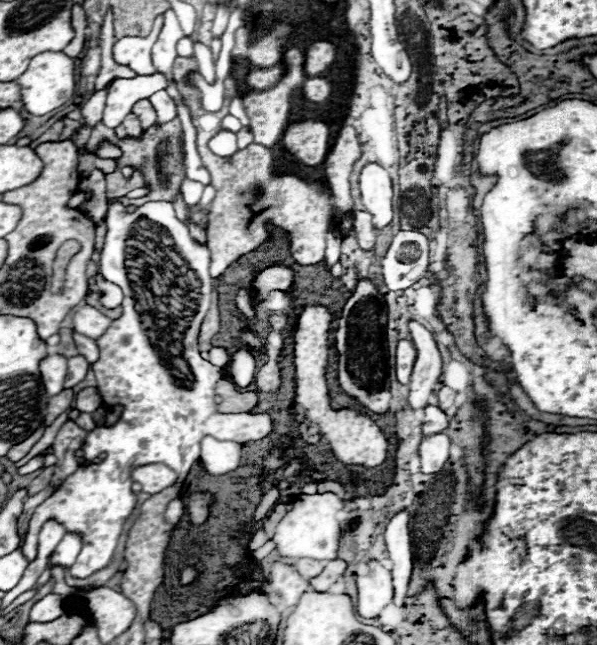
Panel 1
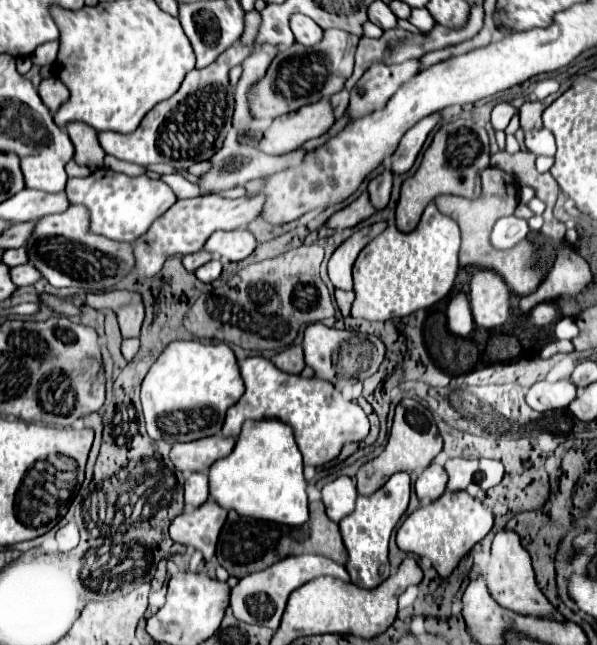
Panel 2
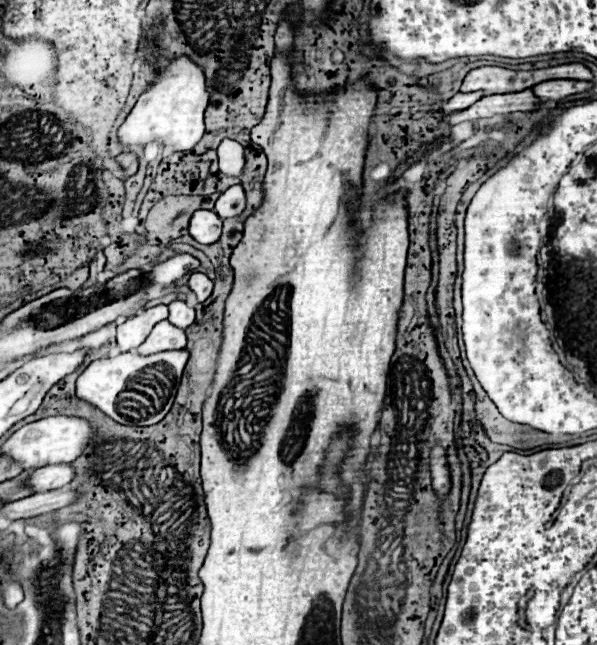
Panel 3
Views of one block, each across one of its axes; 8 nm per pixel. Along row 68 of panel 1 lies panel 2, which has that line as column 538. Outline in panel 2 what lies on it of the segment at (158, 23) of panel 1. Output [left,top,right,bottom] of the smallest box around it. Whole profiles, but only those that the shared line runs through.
[526,128,556,156]

